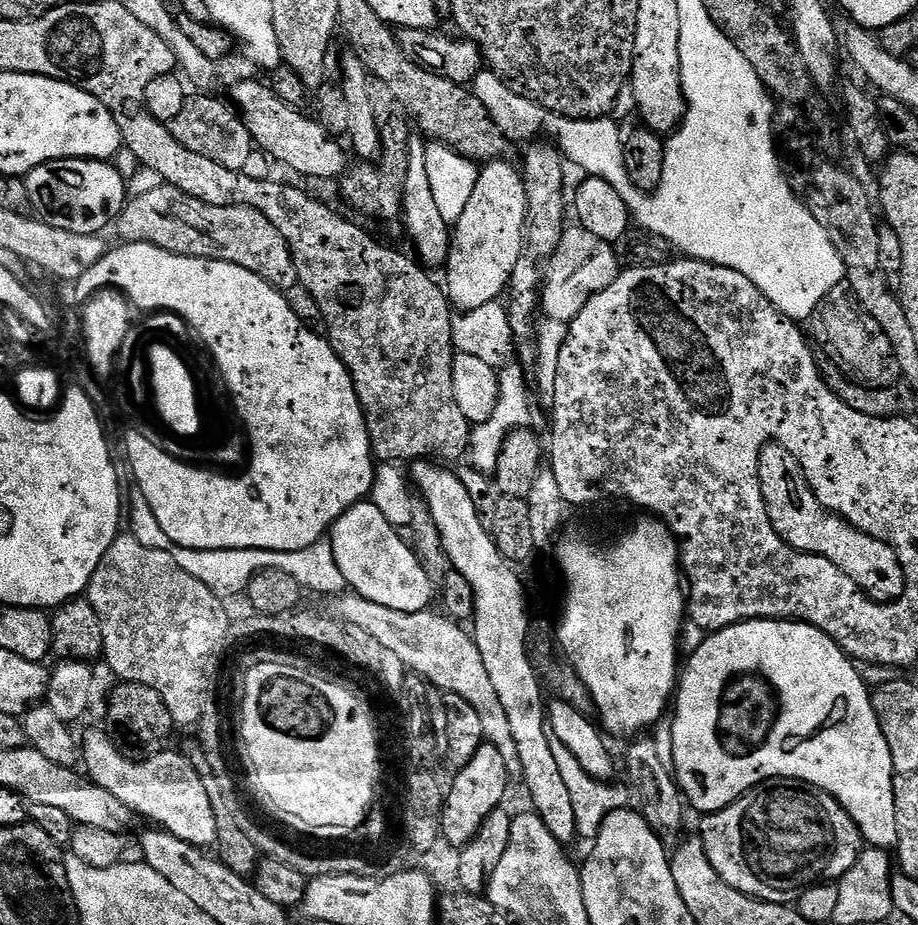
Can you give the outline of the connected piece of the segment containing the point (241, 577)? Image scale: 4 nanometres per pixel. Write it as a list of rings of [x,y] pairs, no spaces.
[[[129,487],[126,492],[126,520],[132,523],[130,534],[142,542],[142,546],[150,546],[154,550],[166,550],[186,570],[202,582],[213,594],[221,598],[236,596],[247,589],[248,583],[267,568],[277,568],[286,574],[294,574],[298,578],[301,588],[309,593],[322,592],[326,596],[336,598],[348,588],[346,578],[342,578],[342,570],[338,570],[338,562],[334,562],[334,550],[331,539],[322,538],[314,542],[308,548],[294,550],[293,552],[275,552],[274,550],[262,550],[261,548],[223,548],[222,550],[194,550],[186,546],[178,546],[166,538],[166,530],[158,526],[158,518],[154,518],[154,510],[150,510],[150,502],[146,502],[146,494],[138,487]]]

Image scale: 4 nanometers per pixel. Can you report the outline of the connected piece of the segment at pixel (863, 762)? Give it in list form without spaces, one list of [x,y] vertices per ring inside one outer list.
[[[747,620],[724,628],[721,632],[705,635],[702,646],[687,657],[678,680],[678,691],[674,696],[676,717],[670,720],[672,725],[672,764],[676,783],[689,805],[692,804],[700,814],[721,812],[730,806],[739,796],[749,792],[757,784],[781,780],[803,780],[828,792],[850,814],[858,826],[863,843],[873,848],[895,849],[898,842],[898,821],[894,819],[894,769],[890,758],[890,746],[882,734],[882,726],[876,717],[872,705],[872,692],[864,685],[860,677],[861,669],[835,644],[826,633],[809,624],[799,624],[797,620]]]

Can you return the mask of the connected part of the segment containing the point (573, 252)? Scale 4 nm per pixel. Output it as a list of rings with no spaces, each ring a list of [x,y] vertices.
[[[565,227],[562,242],[548,264],[546,287],[542,292],[543,315],[549,320],[553,320],[555,316],[575,318],[572,312],[580,312],[580,308],[586,306],[586,302],[590,298],[594,298],[594,294],[606,290],[606,286],[610,286],[610,282],[614,282],[614,278],[618,278],[618,274],[622,271],[622,263],[620,264],[619,258],[616,257],[616,250],[613,245],[606,243],[602,238],[594,238],[594,234],[590,234],[585,228]]]

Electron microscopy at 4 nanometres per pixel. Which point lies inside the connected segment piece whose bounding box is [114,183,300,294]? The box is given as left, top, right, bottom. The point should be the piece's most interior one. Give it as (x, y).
(166, 218)

